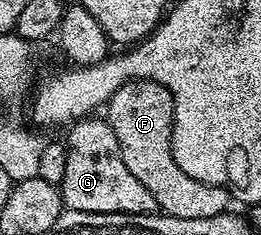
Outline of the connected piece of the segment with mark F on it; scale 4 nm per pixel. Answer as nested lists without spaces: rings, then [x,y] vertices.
[[[134,77],[129,83],[109,96],[107,122],[119,141],[123,165],[155,197],[158,208],[171,217],[202,219],[226,214],[230,210],[231,196],[223,187],[207,185],[187,177],[173,156],[173,98],[171,93],[153,79]]]

